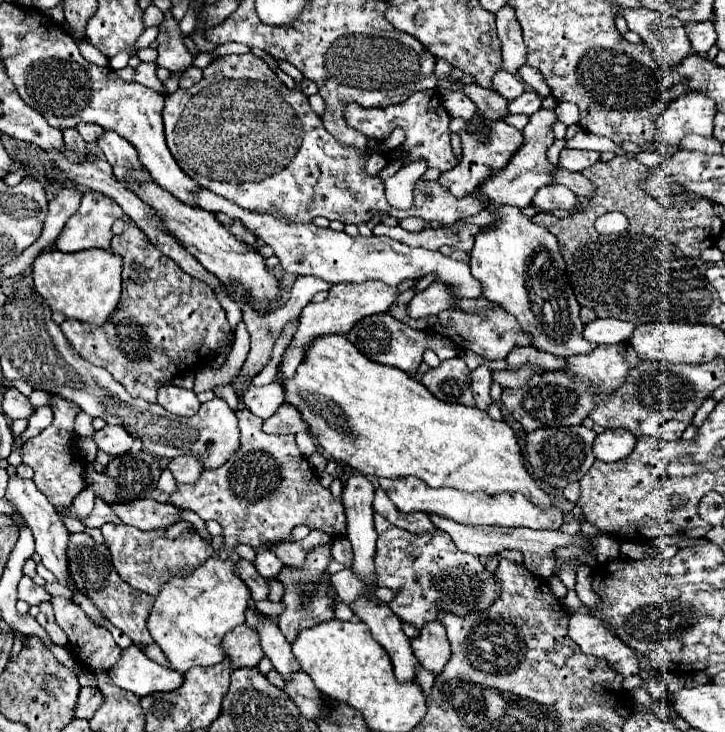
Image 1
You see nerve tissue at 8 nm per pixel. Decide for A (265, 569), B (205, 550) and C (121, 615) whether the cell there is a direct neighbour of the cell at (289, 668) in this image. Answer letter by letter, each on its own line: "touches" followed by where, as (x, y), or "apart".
A: apart
B: apart
C: apart

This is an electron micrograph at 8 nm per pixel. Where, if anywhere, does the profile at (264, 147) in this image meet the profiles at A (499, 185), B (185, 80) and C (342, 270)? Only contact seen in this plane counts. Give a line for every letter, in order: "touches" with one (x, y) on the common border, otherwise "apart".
A: touches (476, 198)
B: touches (194, 84)
C: touches (251, 209)

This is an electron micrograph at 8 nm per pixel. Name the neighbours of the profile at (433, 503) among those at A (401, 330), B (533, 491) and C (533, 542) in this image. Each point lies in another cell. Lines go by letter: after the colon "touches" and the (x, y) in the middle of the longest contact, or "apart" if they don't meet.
A: apart
B: touches (469, 492)
C: touches (491, 524)

